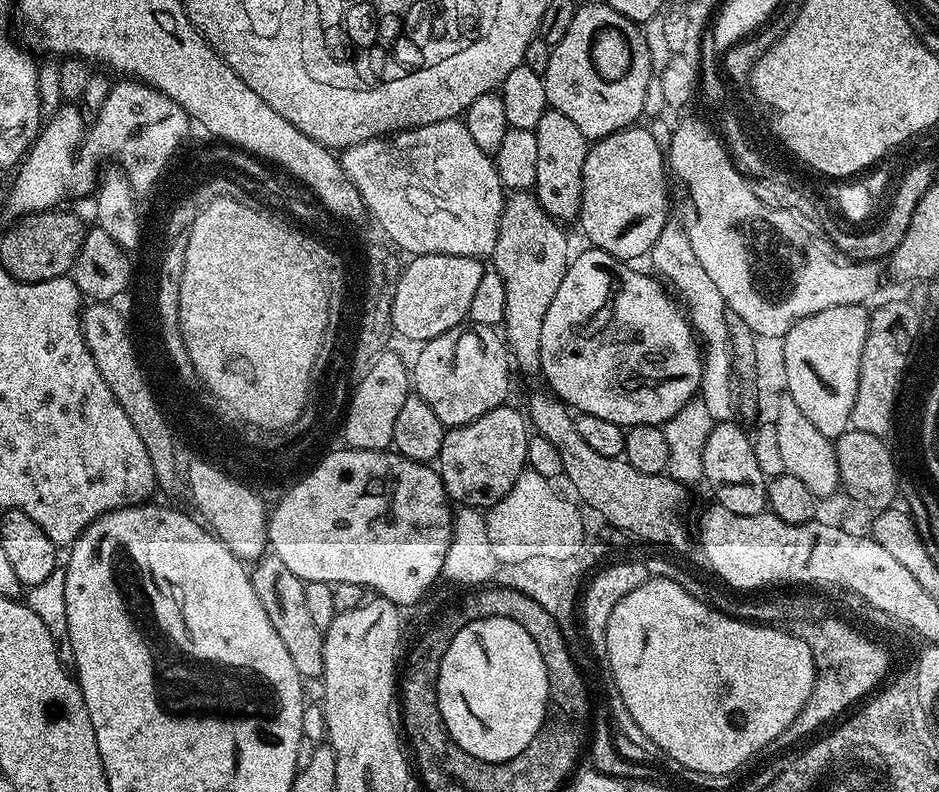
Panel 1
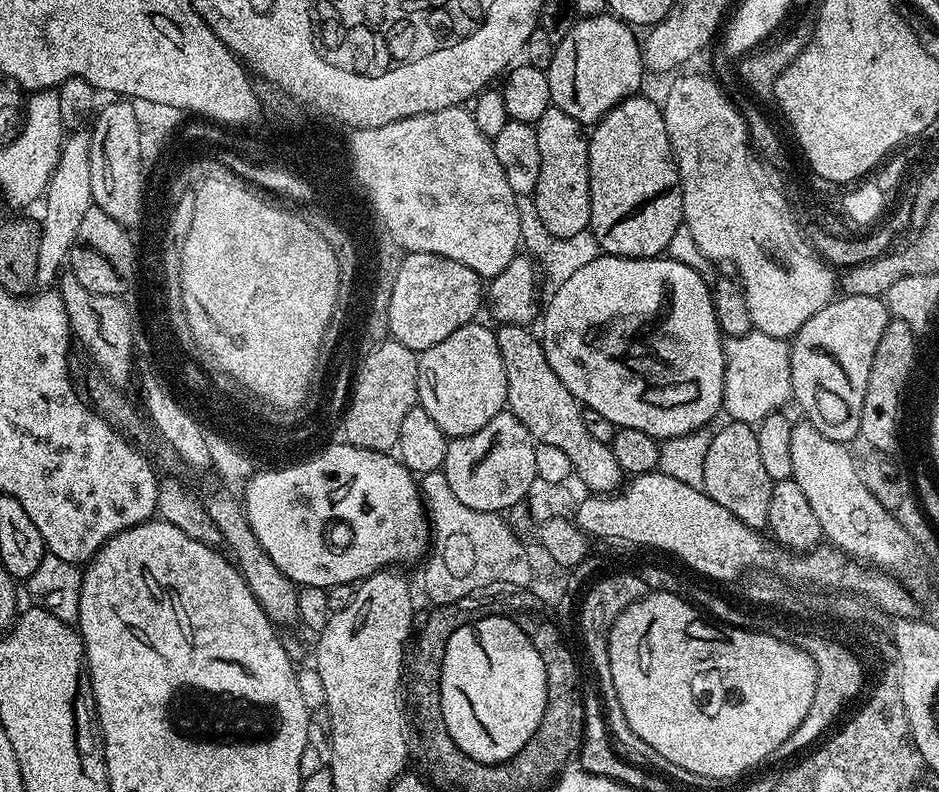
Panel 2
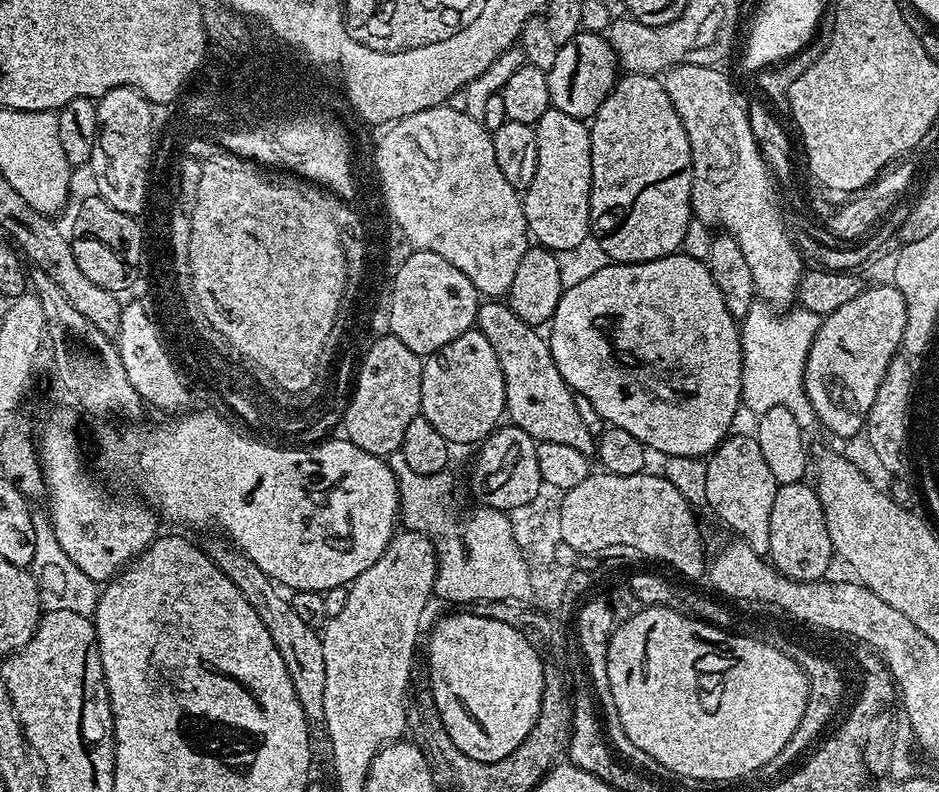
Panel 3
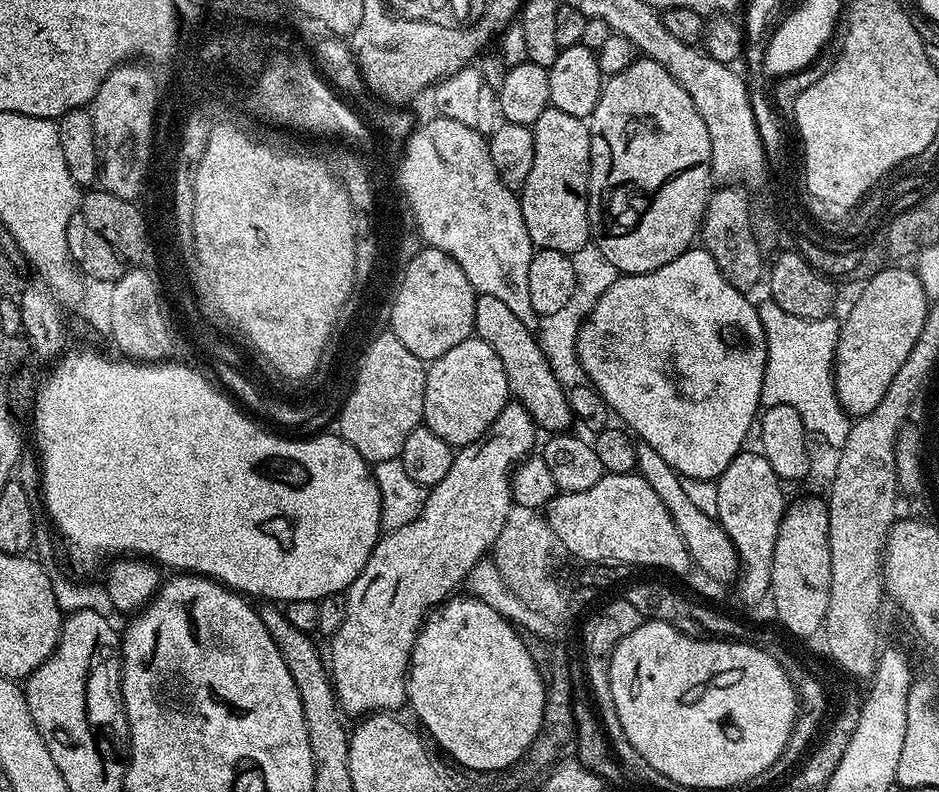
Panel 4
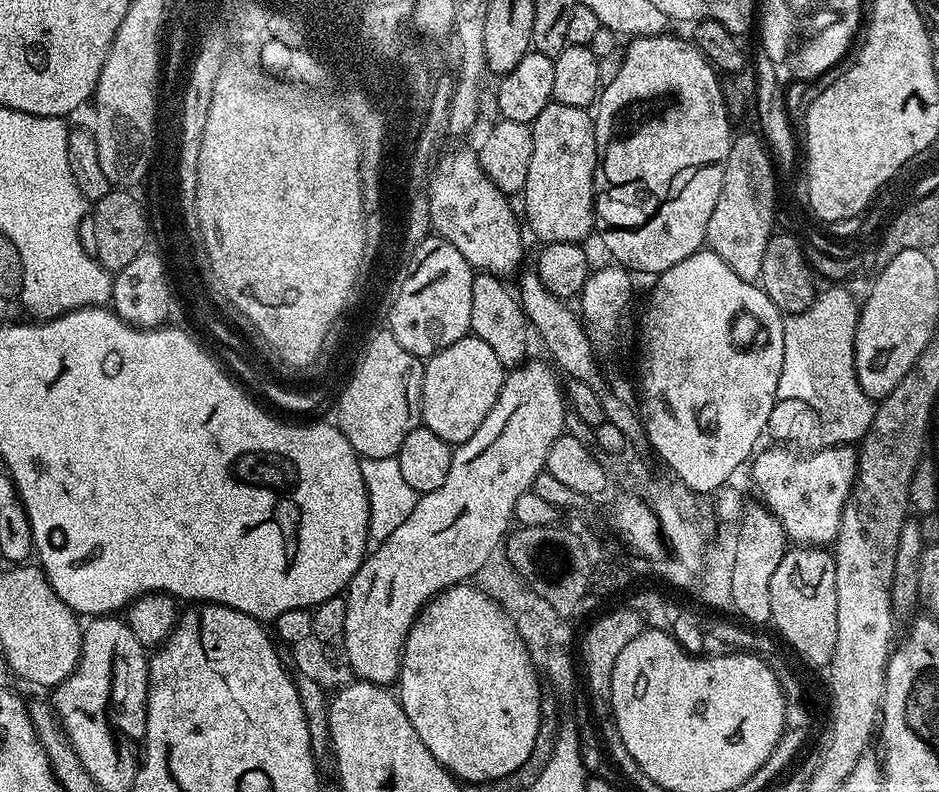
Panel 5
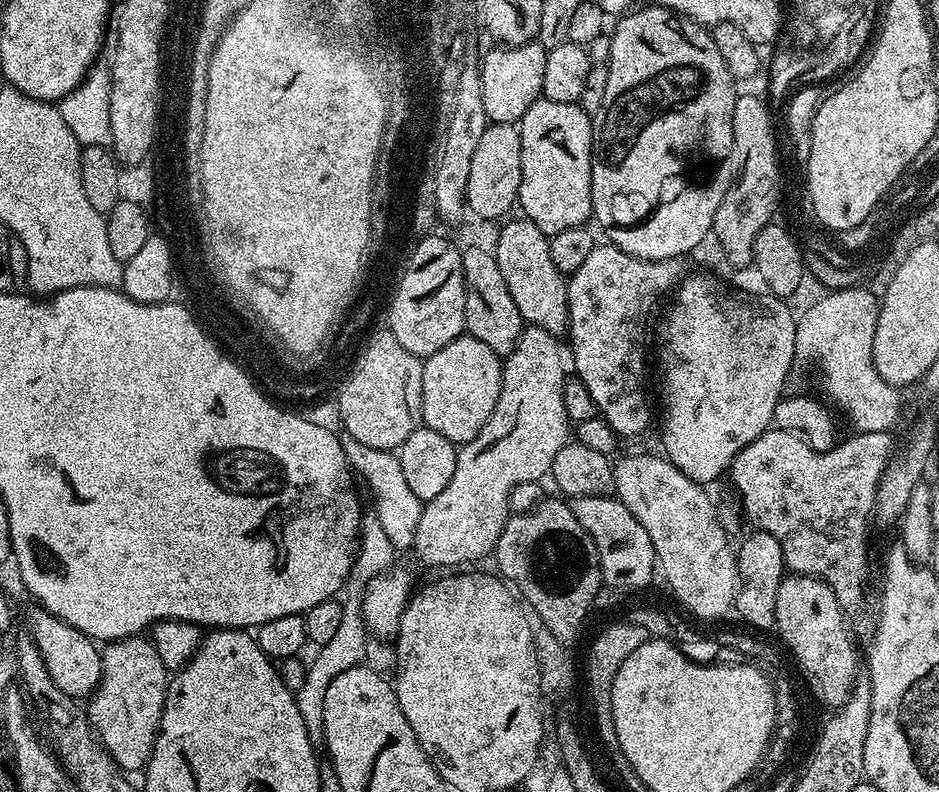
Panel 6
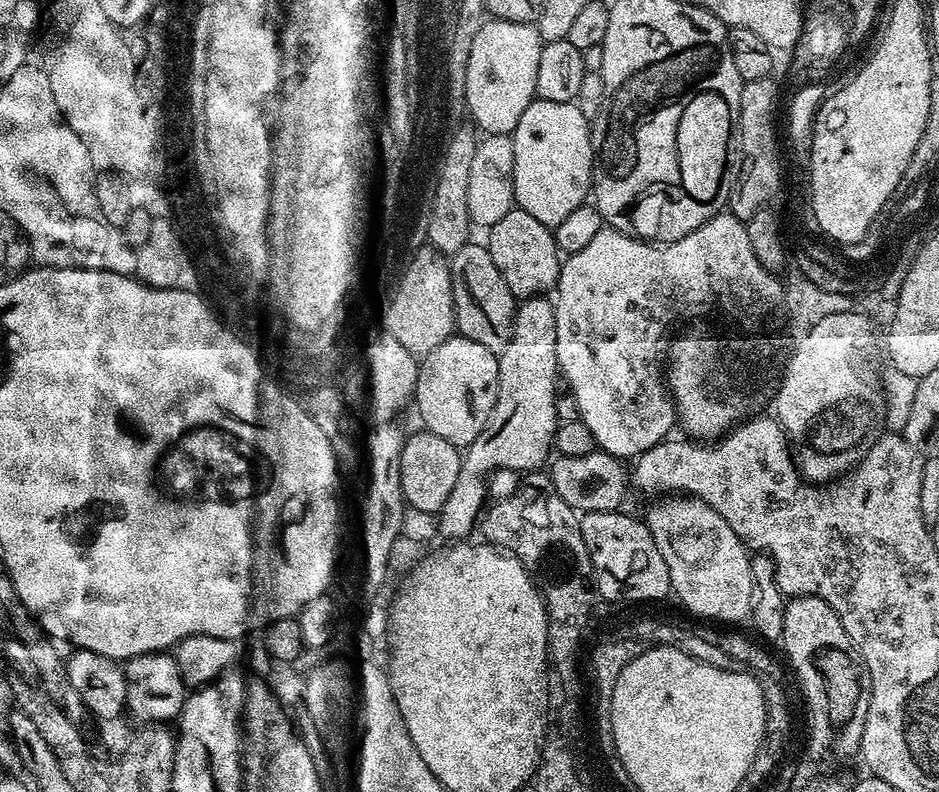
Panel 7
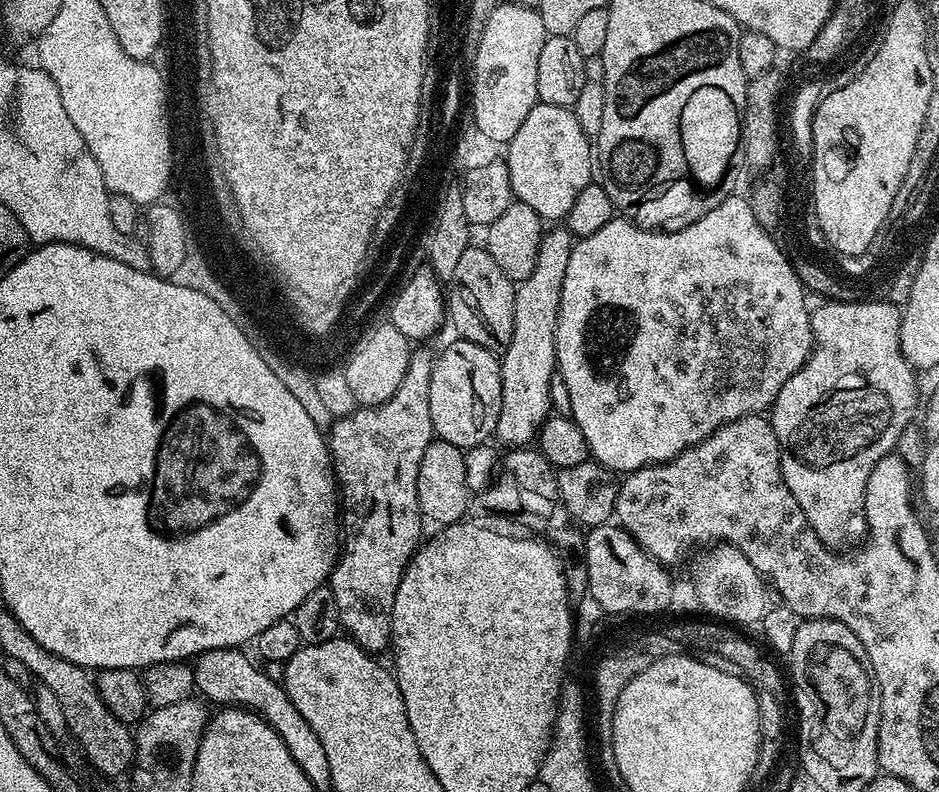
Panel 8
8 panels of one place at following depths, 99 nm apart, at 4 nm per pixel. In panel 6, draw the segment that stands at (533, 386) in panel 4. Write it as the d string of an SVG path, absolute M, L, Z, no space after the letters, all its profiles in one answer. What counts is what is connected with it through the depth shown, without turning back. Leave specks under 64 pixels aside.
M465 247L460 257L466 285L464 332L478 338L478 342L486 342L486 346L490 346L496 356L506 358L516 348L526 327L518 306L514 306L514 298L510 298L506 278L502 278L502 270L498 270L496 257L489 249L487 252L484 248Z

